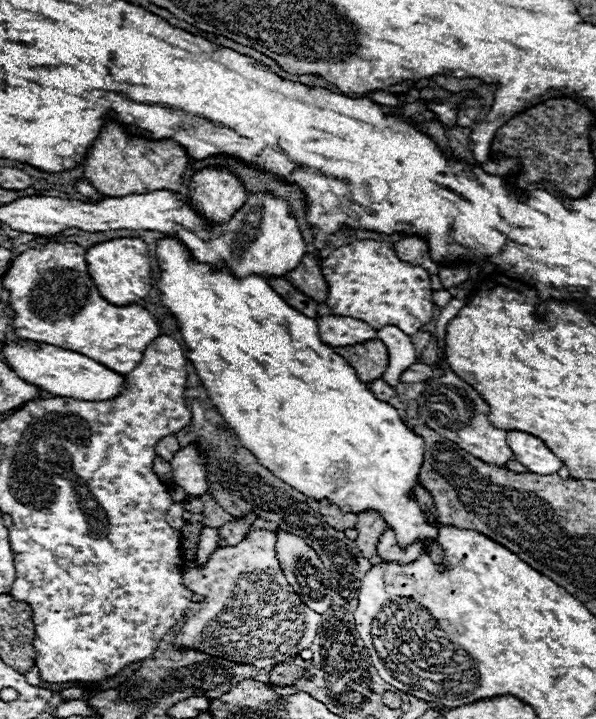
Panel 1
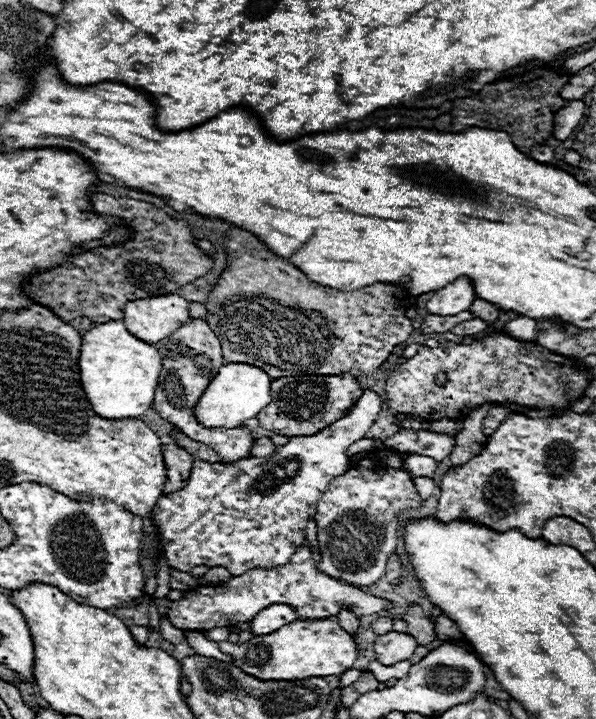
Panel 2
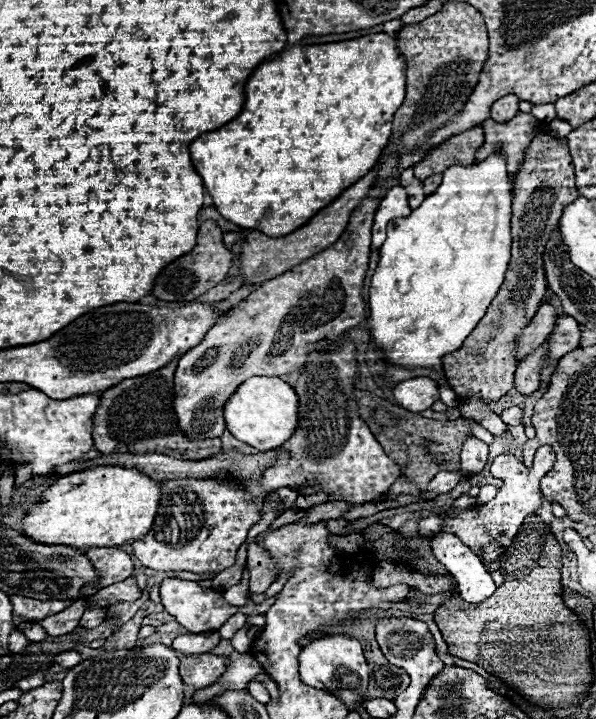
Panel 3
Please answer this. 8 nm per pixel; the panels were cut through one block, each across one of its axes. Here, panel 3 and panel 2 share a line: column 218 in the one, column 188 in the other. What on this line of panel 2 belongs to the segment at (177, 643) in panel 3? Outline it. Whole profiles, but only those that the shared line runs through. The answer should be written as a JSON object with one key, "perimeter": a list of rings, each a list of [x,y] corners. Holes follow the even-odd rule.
{"perimeter":[[[196,632],[196,636],[186,636],[186,640],[188,640],[190,646],[192,646],[198,654],[202,654],[202,656],[216,658],[216,660],[222,660],[222,662],[232,662],[232,656],[220,652],[218,644],[212,642],[212,640],[206,640],[202,632]]]}

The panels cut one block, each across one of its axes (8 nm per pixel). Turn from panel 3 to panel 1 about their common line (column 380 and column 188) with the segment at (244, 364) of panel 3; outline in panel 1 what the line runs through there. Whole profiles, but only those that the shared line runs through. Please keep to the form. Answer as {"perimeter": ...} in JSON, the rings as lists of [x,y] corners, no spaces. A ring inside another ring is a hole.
{"perimeter":[[[206,166],[190,178],[188,198],[210,222],[222,224],[244,204],[246,190],[234,170],[224,166]]]}

